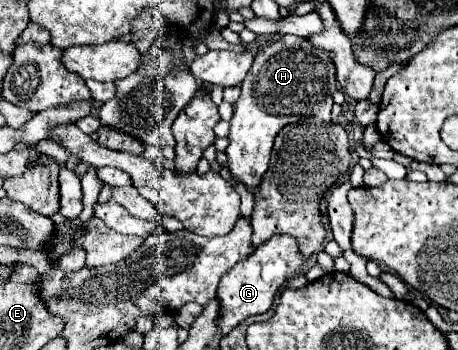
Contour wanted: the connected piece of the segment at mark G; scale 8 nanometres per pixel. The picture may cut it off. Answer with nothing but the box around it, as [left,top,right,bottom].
[218,234,306,334]

